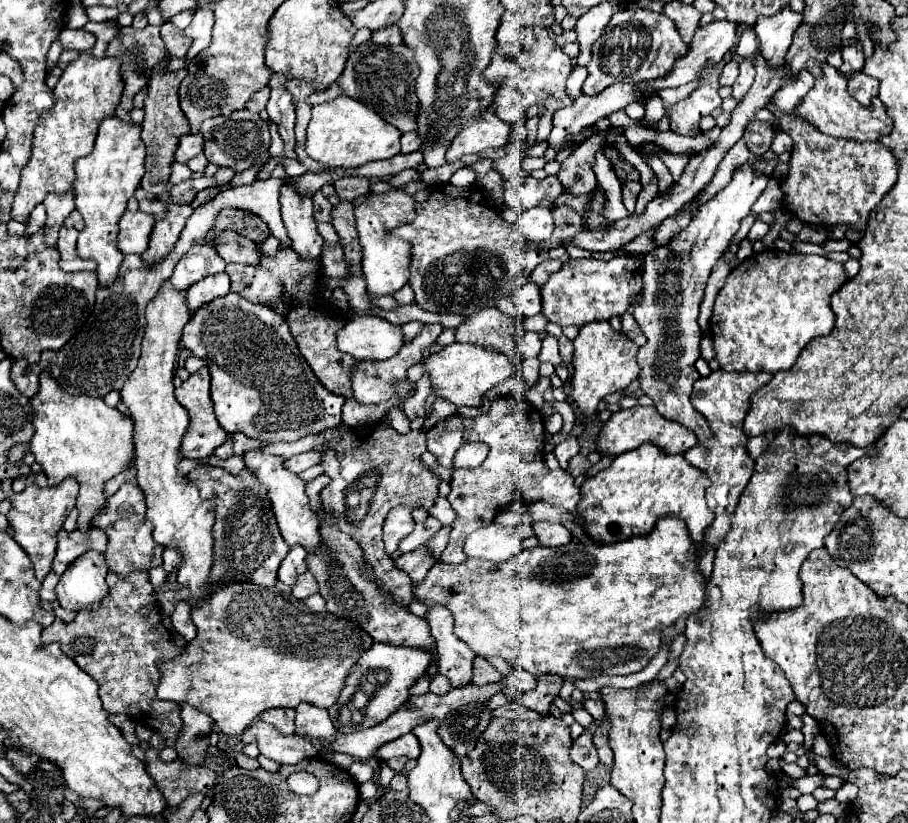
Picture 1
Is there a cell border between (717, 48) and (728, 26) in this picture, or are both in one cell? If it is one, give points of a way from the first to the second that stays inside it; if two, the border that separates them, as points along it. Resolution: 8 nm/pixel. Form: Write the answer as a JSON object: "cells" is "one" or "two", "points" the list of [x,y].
{"cells":"one","points":[[727,37]]}

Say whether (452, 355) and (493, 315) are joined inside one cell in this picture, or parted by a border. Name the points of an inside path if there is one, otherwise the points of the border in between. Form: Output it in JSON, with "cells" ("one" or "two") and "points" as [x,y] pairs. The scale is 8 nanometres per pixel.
{"cells":"two","points":[[456,342],[474,344],[480,347],[501,350],[502,353],[508,354],[510,357],[515,358],[515,362],[520,363]]}

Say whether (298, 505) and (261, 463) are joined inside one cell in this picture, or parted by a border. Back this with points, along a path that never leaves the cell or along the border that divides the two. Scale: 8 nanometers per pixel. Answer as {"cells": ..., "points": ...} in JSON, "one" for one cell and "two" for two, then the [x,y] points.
{"cells":"one","points":[[279,483]]}

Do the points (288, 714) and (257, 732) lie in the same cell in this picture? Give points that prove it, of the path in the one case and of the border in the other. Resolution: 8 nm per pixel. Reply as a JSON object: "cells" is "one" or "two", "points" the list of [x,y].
{"cells":"two","points":[[259,718],[273,725],[273,728],[276,728],[277,732],[280,732],[283,736],[290,736],[295,732]]}

